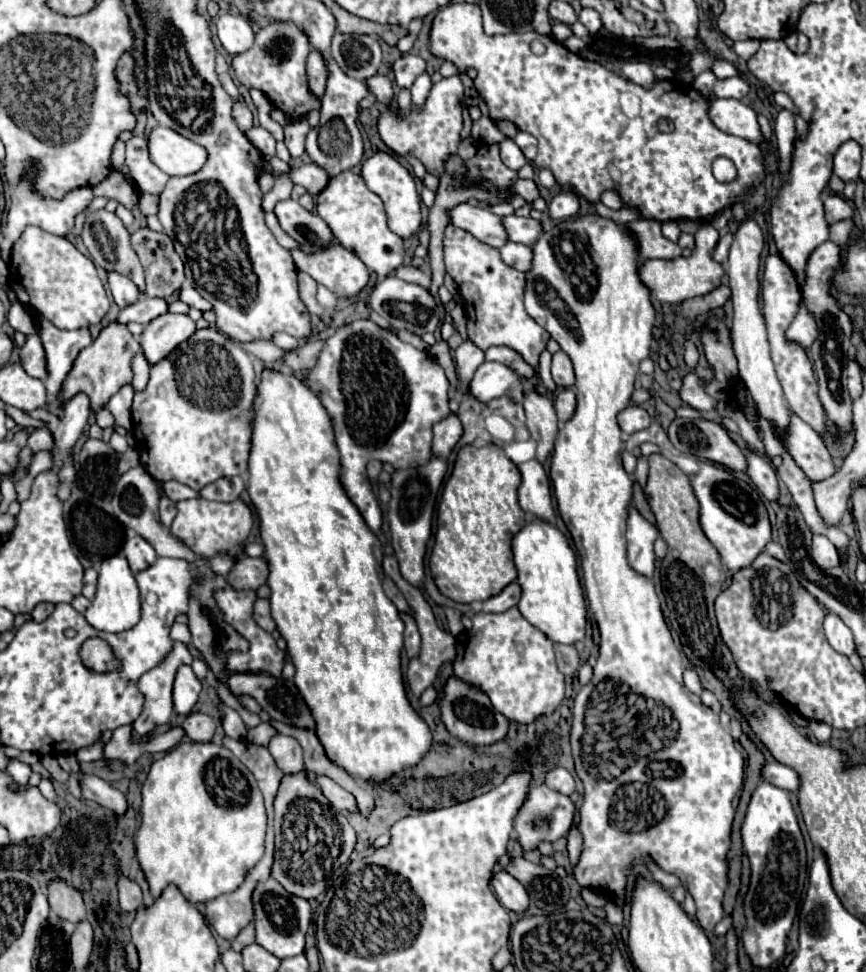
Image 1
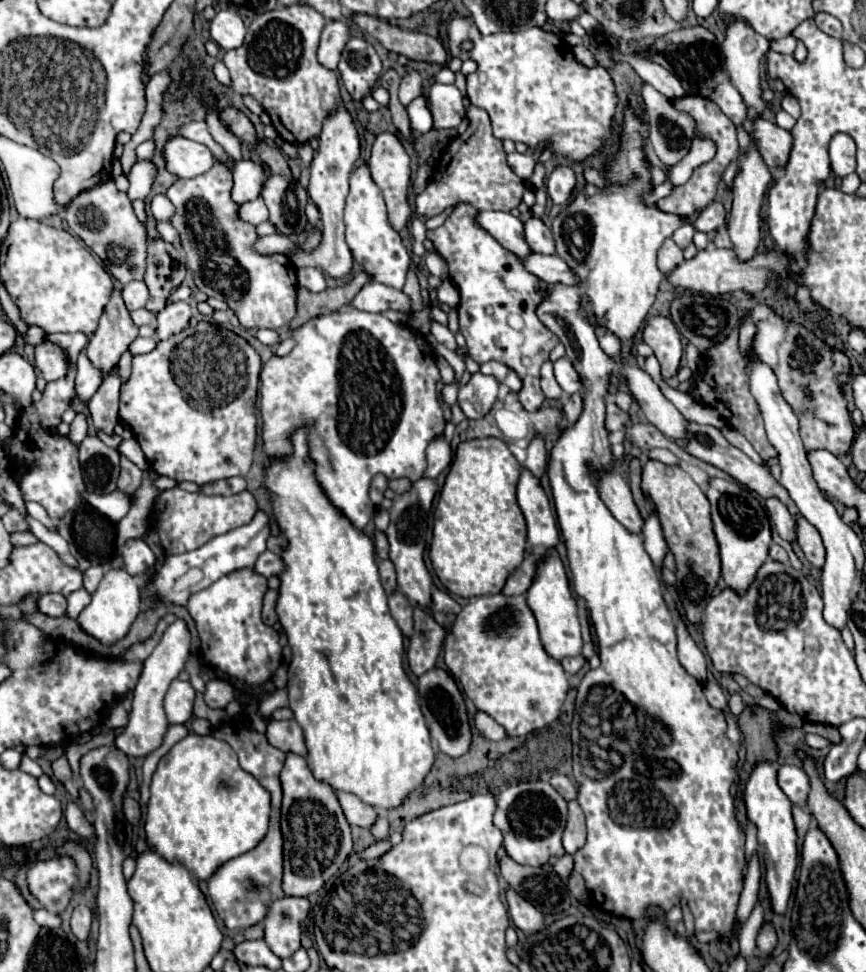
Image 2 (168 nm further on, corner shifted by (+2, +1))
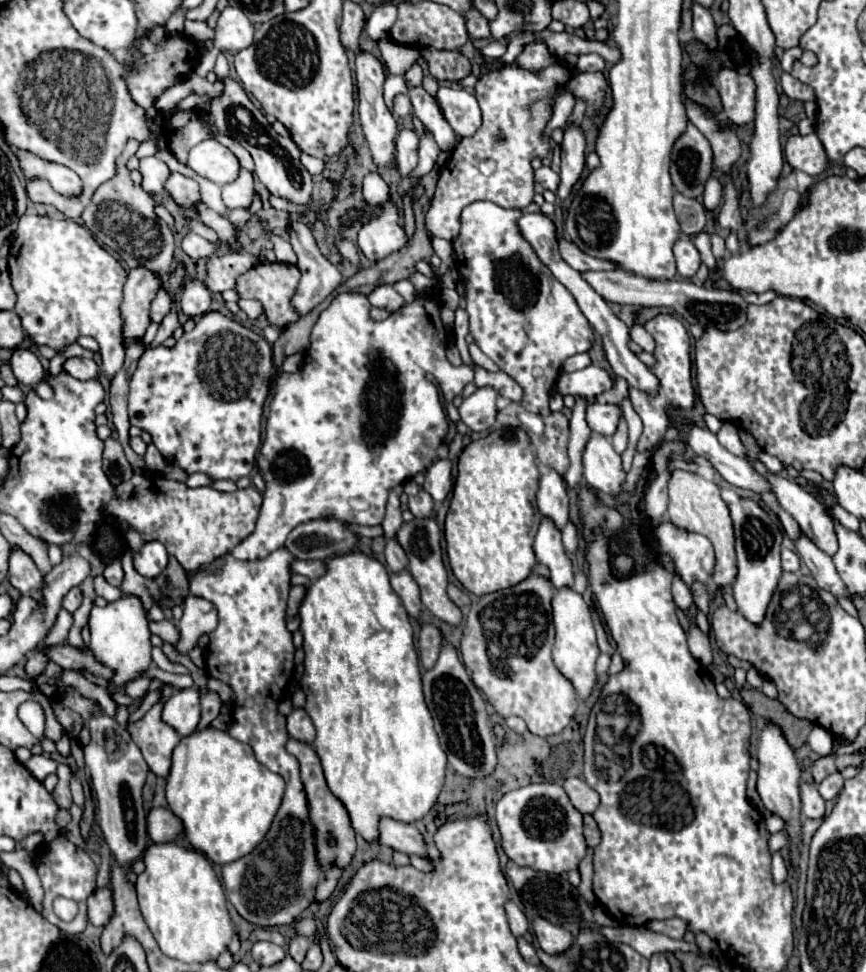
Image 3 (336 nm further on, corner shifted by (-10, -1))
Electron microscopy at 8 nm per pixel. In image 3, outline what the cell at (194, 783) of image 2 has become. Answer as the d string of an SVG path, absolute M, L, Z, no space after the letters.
M212 726L196 730L184 736L172 754L172 768L166 778L166 800L168 808L176 818L180 818L184 828L184 838L190 846L204 854L214 864L230 864L242 856L248 856L266 836L270 824L280 808L284 796L284 782L278 774L262 766L248 744L230 738L226 732Z

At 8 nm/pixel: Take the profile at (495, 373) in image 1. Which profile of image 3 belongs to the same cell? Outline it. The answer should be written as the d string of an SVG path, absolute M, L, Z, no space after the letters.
M486 386L486 388L478 388L472 396L464 398L464 402L458 408L462 422L474 432L488 430L496 422L498 396L500 394L494 388Z

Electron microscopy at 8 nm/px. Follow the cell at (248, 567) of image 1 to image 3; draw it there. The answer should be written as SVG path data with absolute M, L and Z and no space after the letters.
M294 560L290 570L292 570L292 574L302 574L302 576L308 576L310 580L314 580L324 574L324 562L322 560Z

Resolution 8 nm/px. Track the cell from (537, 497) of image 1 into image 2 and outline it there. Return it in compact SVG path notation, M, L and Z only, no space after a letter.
M522 470L518 480L518 504L528 522L528 544L532 548L554 548L558 544L556 520L542 486L528 470Z

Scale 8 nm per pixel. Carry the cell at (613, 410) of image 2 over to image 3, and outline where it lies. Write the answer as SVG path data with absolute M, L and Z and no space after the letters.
M592 402L586 408L586 422L592 432L602 436L612 436L622 418L622 410L616 404L598 404Z

